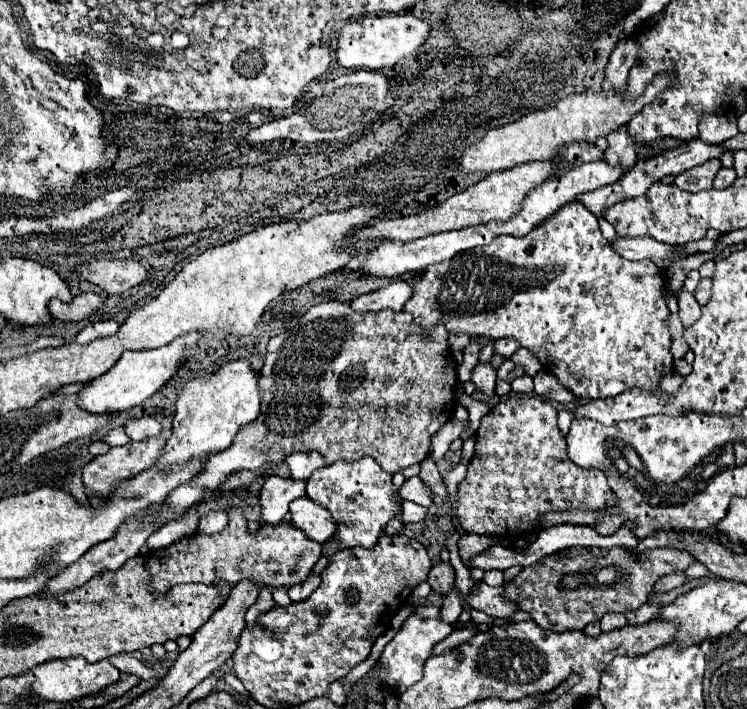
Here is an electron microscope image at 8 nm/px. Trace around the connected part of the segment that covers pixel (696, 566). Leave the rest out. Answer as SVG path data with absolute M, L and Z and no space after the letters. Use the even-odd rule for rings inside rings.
M698 561L692 563L685 571L687 581L691 581L693 579L707 577L710 575L709 570Z

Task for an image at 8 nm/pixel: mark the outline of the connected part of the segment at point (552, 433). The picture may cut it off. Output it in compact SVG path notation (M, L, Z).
M505 397L483 419L475 433L475 455L469 461L465 479L457 485L457 501L449 511L465 533L489 535L497 539L517 539L539 531L537 523L549 511L583 509L597 511L617 503L615 493L607 485L607 477L601 469L585 469L575 465L565 453L565 439L557 427L557 409L551 401L541 397Z

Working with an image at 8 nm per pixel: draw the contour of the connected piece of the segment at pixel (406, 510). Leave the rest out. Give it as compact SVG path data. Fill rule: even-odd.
M403 501L401 503L401 517L405 523L417 523L417 521L423 521L427 515L427 509L425 507L419 507L411 501Z

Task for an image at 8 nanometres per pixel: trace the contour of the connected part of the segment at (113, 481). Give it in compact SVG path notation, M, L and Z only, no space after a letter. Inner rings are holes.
M159 435L159 437L149 437L149 439L143 439L143 441L129 441L127 445L123 447L111 447L111 451L107 451L105 455L97 455L93 457L93 461L89 461L83 469L83 485L85 489L89 489L89 493L93 497L107 497L117 483L125 481L125 479L131 479L135 477L137 473L153 467L161 455L165 447L165 435Z

